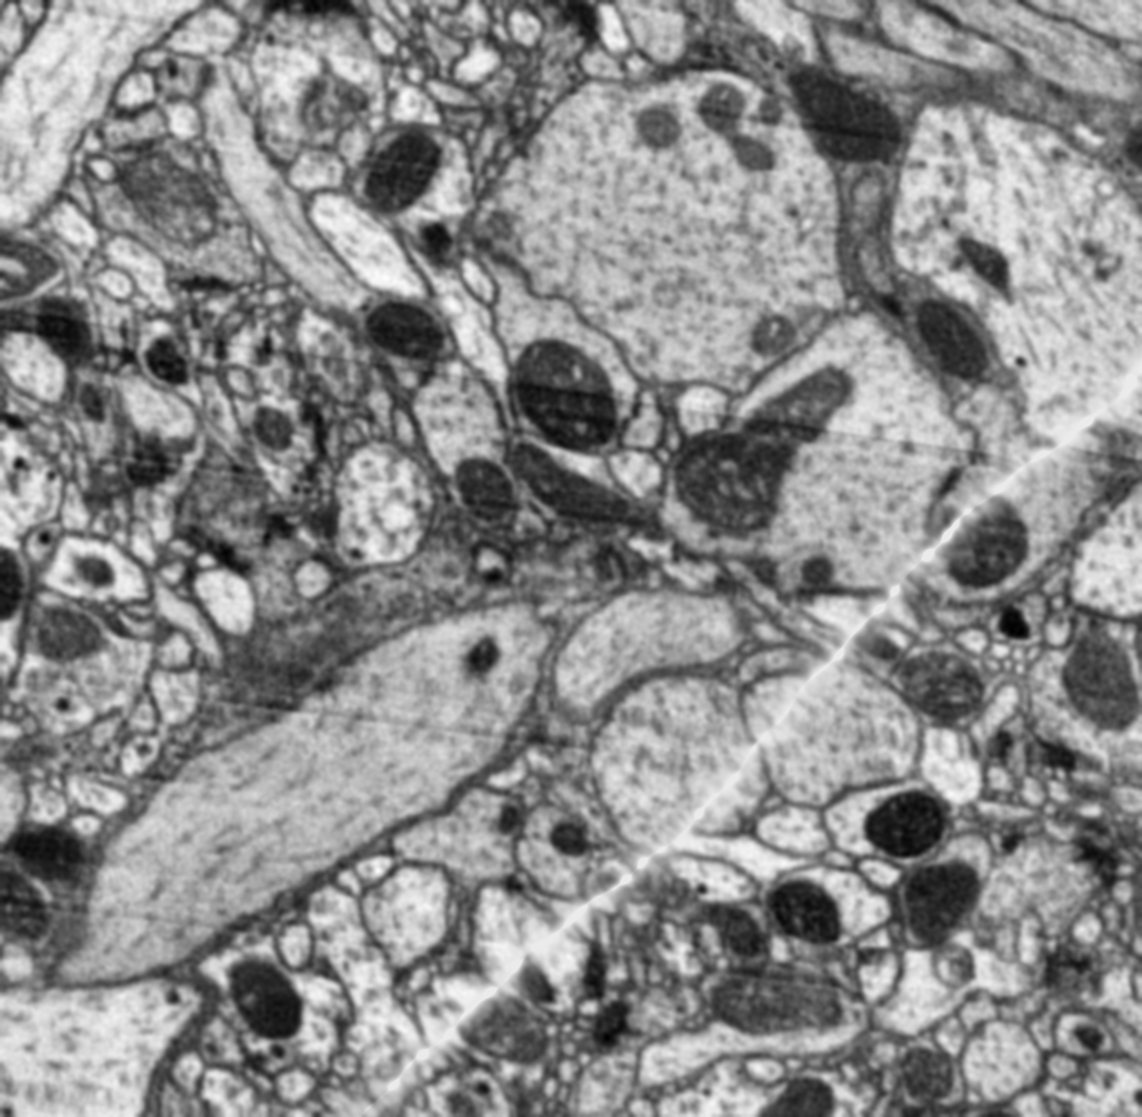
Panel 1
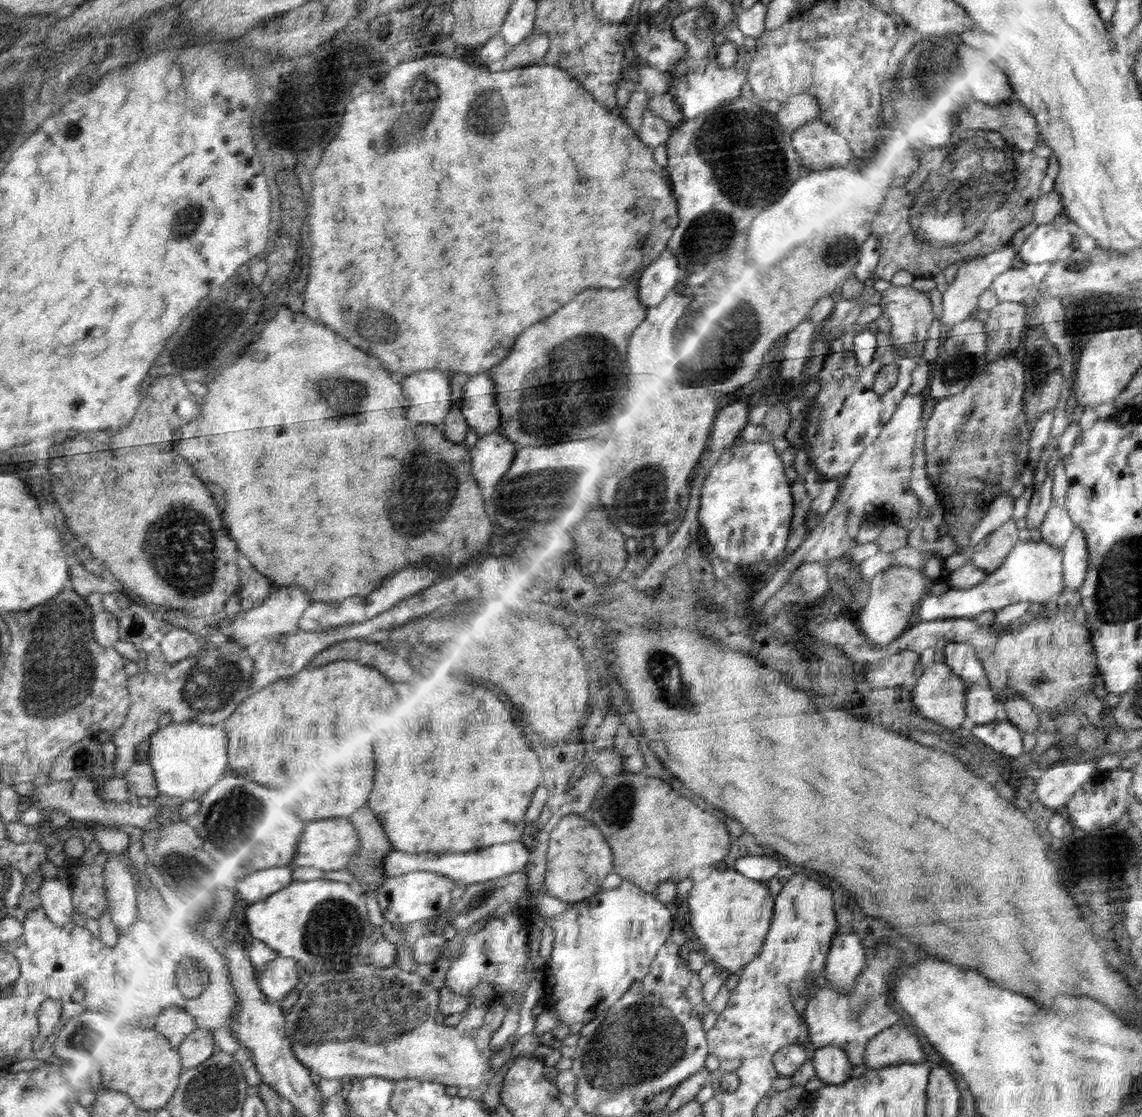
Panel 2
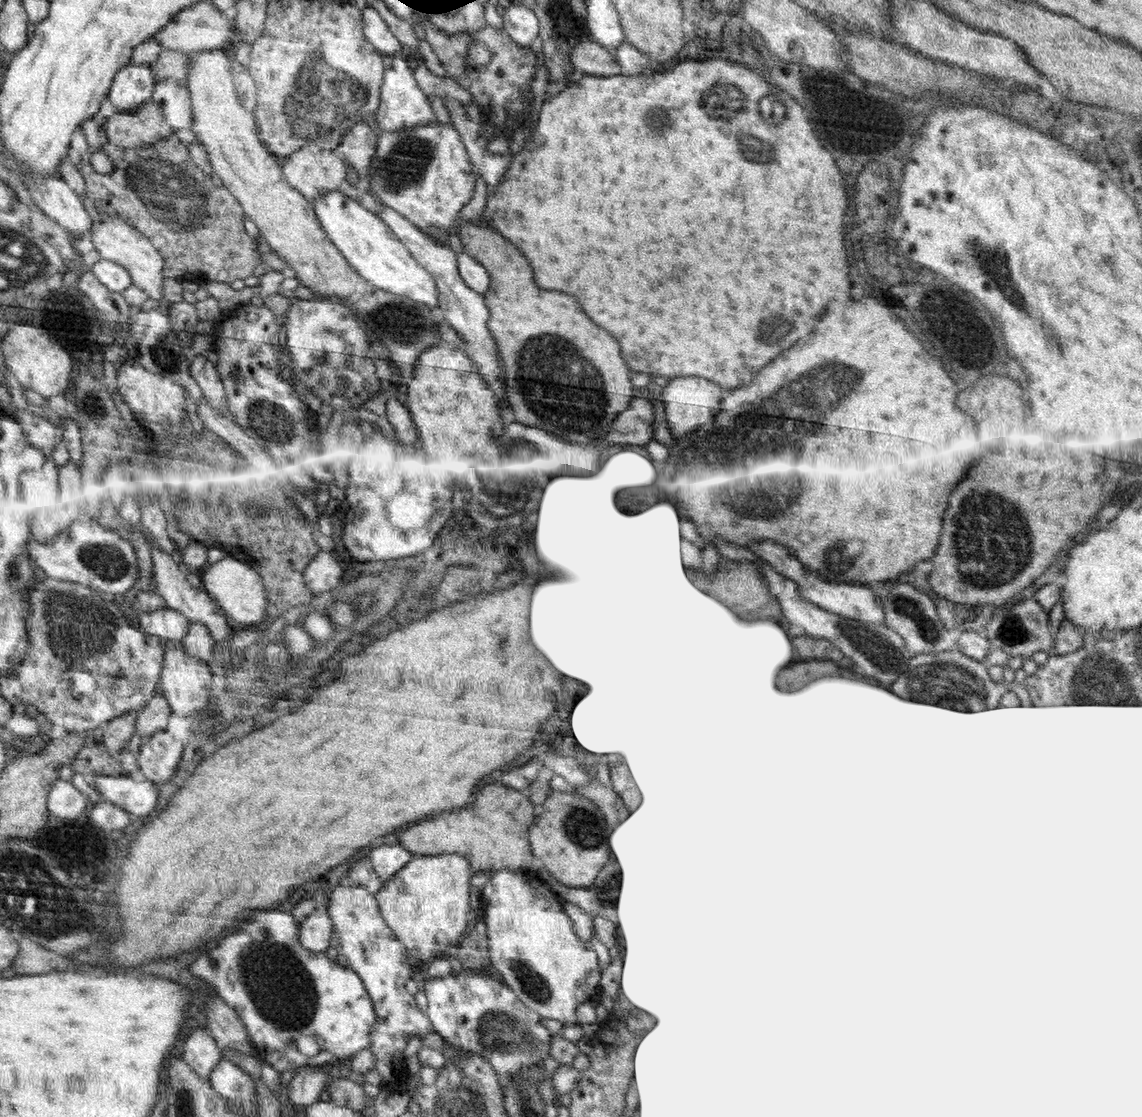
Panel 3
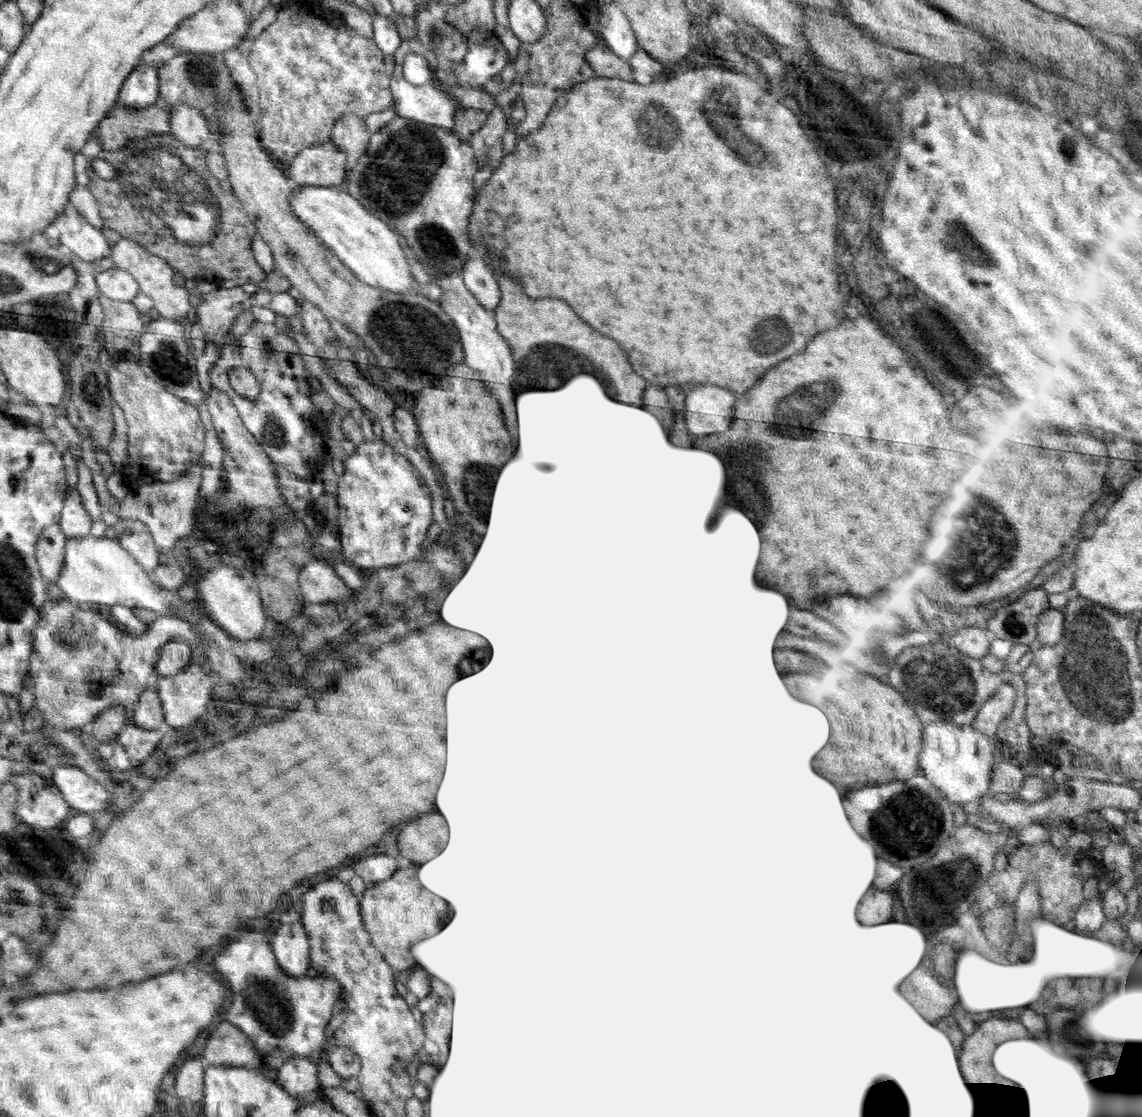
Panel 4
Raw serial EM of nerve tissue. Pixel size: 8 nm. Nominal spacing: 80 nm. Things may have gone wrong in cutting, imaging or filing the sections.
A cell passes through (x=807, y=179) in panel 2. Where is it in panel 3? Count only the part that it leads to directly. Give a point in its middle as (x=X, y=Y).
(x=366, y=241)

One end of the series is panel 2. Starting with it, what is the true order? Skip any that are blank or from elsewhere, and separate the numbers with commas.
2, 4, 1, 3

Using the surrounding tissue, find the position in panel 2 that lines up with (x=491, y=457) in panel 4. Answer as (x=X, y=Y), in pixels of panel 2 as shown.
(x=639, y=455)

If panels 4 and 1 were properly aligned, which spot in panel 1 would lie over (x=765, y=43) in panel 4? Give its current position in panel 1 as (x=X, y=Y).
(x=763, y=43)

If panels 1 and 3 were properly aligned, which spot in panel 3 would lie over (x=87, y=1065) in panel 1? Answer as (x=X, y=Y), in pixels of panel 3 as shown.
(x=103, y=1058)

